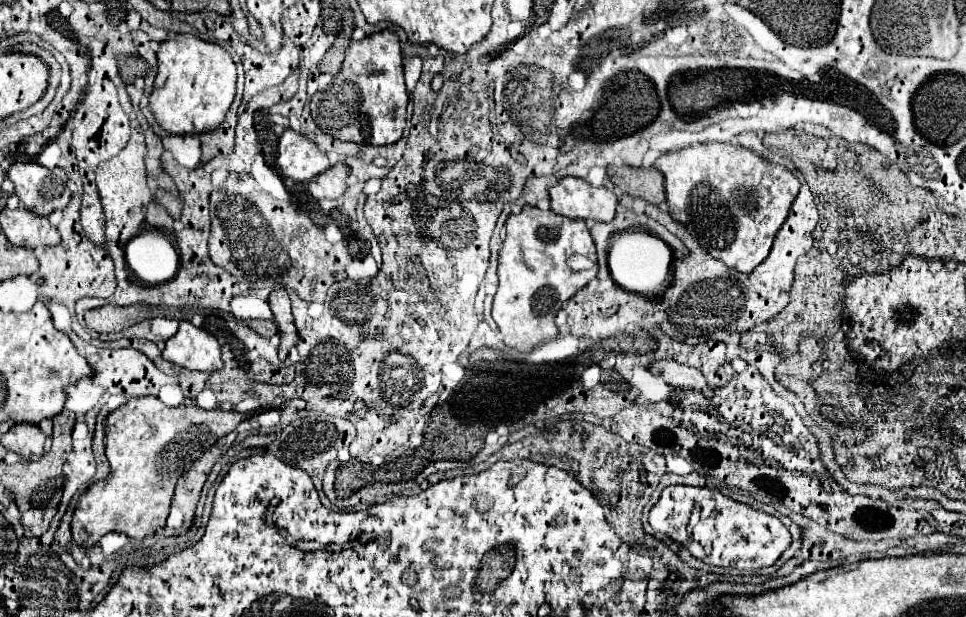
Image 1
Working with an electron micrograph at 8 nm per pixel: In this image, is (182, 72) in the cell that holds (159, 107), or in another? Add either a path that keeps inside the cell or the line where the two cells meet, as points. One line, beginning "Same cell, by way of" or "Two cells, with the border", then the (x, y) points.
Same cell, by way of (172, 88)

